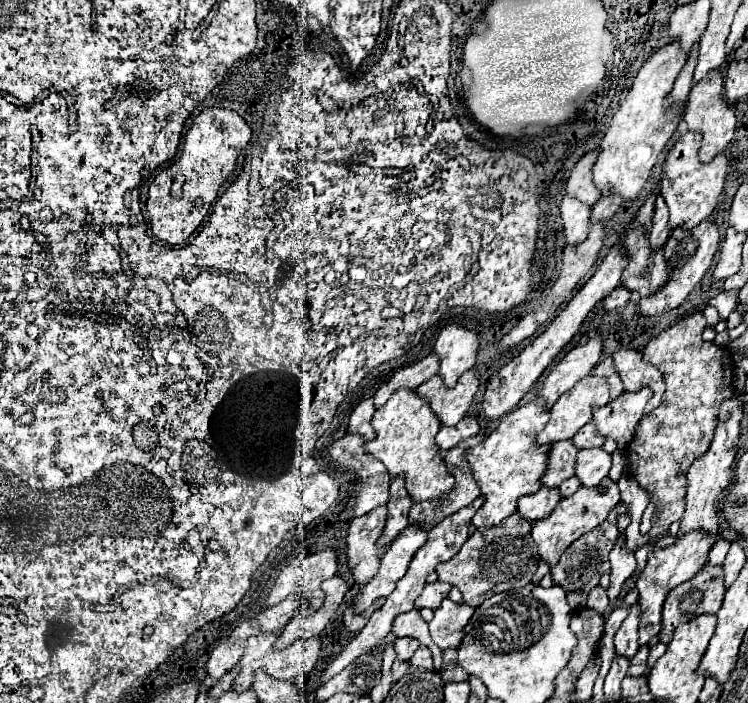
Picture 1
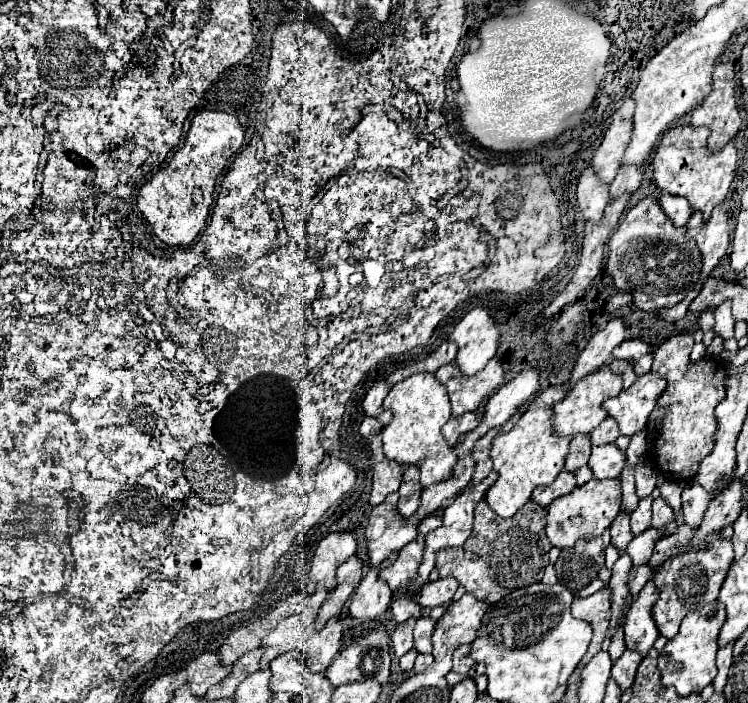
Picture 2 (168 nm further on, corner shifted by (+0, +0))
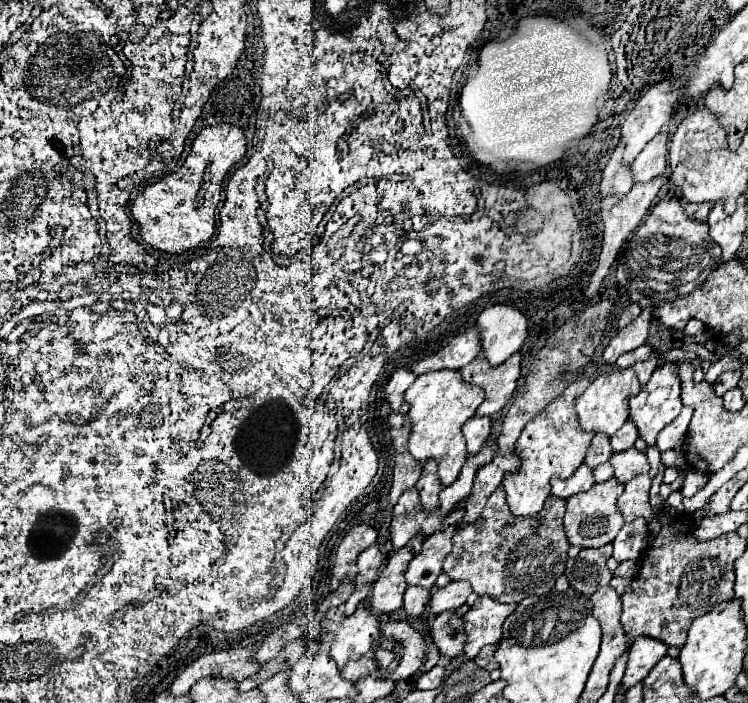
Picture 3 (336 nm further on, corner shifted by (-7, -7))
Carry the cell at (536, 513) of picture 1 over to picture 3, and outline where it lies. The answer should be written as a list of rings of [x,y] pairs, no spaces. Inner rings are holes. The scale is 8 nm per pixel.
[[[579,466],[575,470],[575,474],[563,482],[559,482],[559,478],[551,480],[551,494],[555,498],[571,498],[575,494],[581,494],[581,492],[587,492],[591,486],[593,486],[593,474],[591,474],[591,468],[587,466]]]

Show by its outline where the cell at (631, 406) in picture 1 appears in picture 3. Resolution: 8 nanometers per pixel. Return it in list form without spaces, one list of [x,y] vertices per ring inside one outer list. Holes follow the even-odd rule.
[[[669,362],[667,366],[659,366],[651,380],[643,386],[643,390],[637,396],[629,398],[629,420],[635,422],[637,430],[639,430],[639,438],[643,438],[647,442],[647,446],[655,446],[657,442],[657,434],[673,420],[679,416],[683,404],[679,398],[679,374],[675,370],[675,362]]]

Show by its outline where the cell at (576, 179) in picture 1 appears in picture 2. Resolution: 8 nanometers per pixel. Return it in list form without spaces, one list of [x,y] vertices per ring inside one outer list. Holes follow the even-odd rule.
[[[628,99],[612,115],[612,123],[606,131],[606,137],[592,159],[592,165],[596,167],[596,173],[604,183],[612,183],[618,173],[624,147],[628,145],[628,139],[632,137],[632,115],[634,115],[634,103],[632,99]]]

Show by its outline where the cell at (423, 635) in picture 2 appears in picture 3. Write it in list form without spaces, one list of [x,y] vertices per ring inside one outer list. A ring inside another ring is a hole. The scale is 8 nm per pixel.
[[[443,612],[435,616],[429,634],[433,638],[433,644],[439,648],[439,654],[445,658],[453,658],[459,654],[459,650],[463,650],[463,620],[455,612]]]

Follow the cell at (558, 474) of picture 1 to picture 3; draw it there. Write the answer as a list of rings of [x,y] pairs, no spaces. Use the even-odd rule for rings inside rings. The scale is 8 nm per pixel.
[[[595,434],[593,440],[591,440],[591,446],[587,450],[587,456],[585,456],[583,464],[589,466],[589,468],[595,468],[599,464],[605,464],[611,458],[611,454],[613,454],[613,450],[609,446],[609,436]]]

